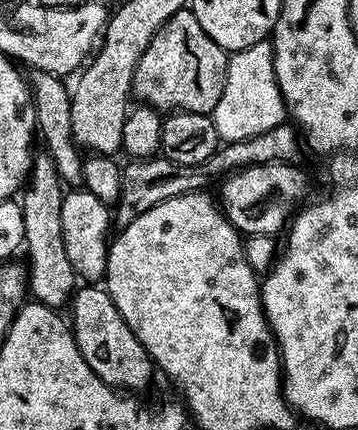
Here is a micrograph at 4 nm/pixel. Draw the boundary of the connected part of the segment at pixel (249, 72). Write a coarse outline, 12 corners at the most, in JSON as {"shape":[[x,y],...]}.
{"shape":[[271,40],[229,56],[221,142],[285,124]]}

